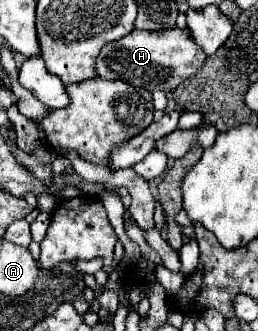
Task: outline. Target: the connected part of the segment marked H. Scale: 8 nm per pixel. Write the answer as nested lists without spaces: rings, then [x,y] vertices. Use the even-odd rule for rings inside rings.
[[[175,26],[159,32],[133,30],[125,38],[107,42],[107,46],[103,46],[97,58],[97,74],[105,80],[123,80],[149,92],[163,90],[169,94],[175,90],[175,86],[179,86],[179,82],[195,74],[195,70],[199,70],[205,60],[207,54],[201,46],[197,46],[195,38],[191,38],[191,30],[187,28]]]

